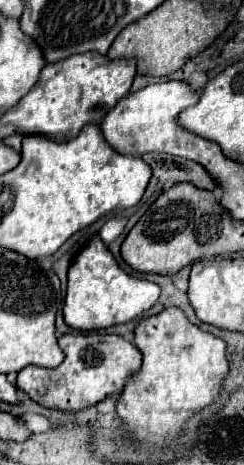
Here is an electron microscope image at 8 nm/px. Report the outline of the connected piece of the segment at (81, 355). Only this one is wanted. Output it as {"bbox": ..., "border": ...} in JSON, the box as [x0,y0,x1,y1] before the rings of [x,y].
{"bbox":[18,334,142,410],"border":[[[64,334],[58,338],[64,352],[64,362],[56,368],[26,366],[18,372],[18,388],[22,388],[34,402],[46,408],[82,410],[94,406],[106,396],[118,396],[124,390],[128,374],[136,372],[142,364],[140,350],[116,334]]]}

